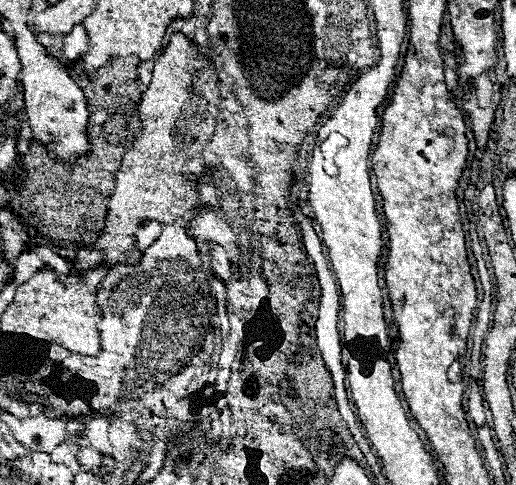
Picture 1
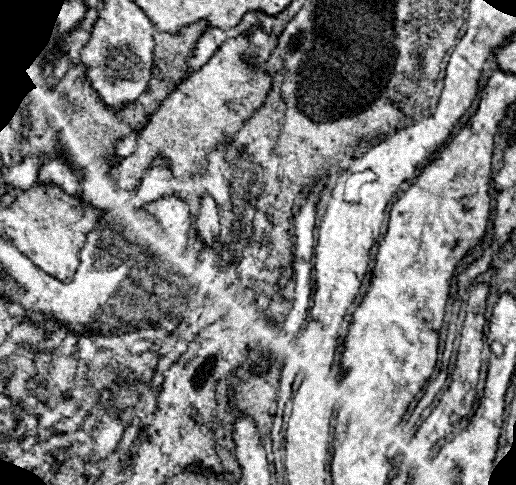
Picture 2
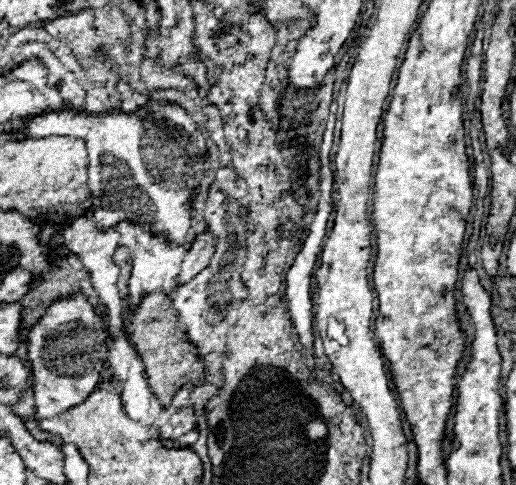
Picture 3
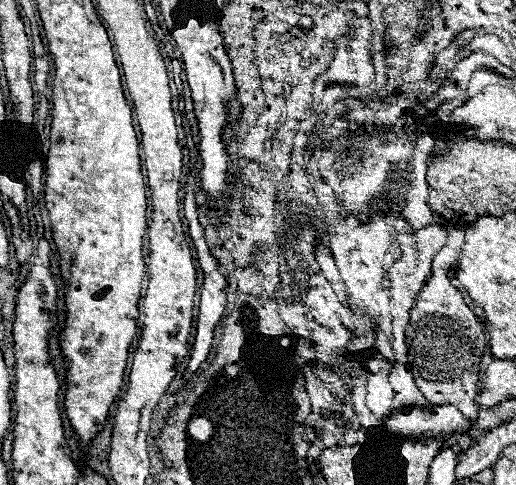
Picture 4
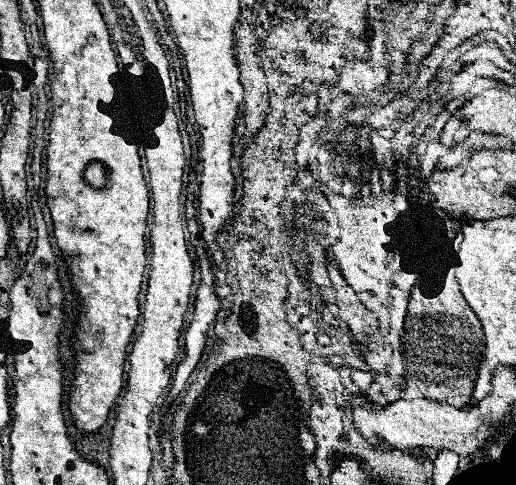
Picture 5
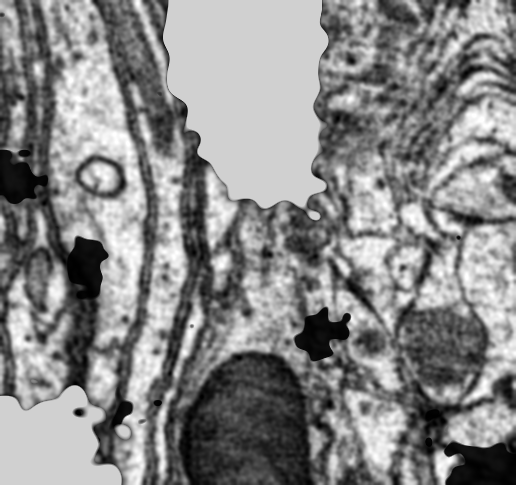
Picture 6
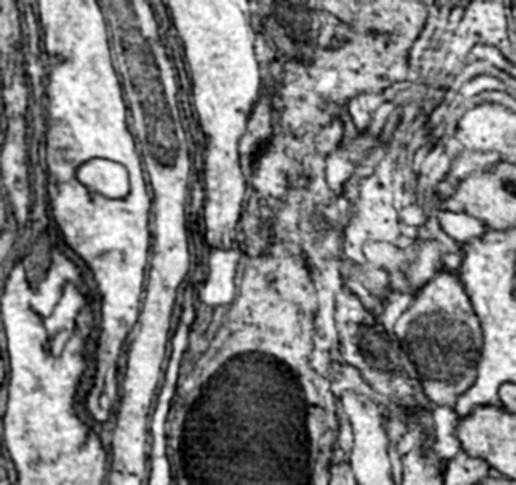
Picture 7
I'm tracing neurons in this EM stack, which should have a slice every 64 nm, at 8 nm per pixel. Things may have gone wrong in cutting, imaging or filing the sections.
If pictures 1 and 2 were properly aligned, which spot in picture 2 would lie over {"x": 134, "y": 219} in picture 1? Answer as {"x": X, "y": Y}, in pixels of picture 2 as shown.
{"x": 148, "y": 167}

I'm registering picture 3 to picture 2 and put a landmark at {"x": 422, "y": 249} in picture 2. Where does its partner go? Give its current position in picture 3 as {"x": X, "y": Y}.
{"x": 417, "y": 296}

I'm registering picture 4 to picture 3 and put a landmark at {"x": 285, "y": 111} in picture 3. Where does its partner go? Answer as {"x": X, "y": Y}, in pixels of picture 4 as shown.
{"x": 230, "y": 111}

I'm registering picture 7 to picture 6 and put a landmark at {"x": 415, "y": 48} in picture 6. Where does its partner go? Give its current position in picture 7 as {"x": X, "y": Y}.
{"x": 415, "y": 48}

